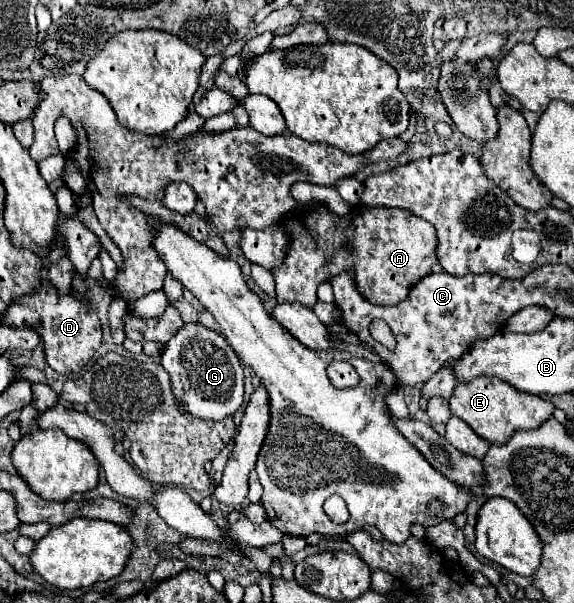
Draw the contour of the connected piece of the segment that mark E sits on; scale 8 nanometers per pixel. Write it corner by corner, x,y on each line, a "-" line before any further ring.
477,377
469,383
455,385
449,405
451,405
451,413
463,419
469,427
473,427
473,431
481,439
489,443
499,443
499,445
509,441
509,435
513,435
515,431
537,429
553,415
553,409
555,409
549,399
521,393
513,389
509,383
495,377

